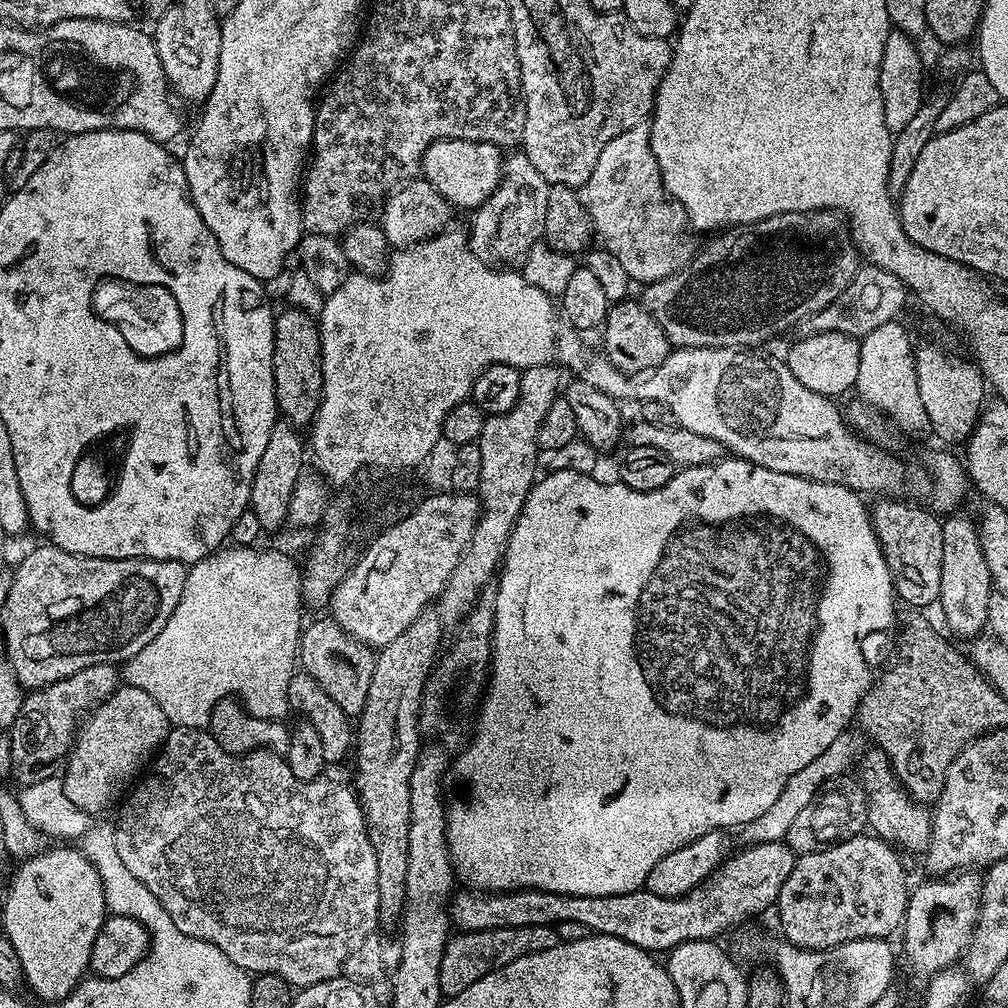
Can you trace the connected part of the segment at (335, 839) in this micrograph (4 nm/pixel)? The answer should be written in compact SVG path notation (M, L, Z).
M173 727L168 733L168 737L160 746L159 752L156 753L151 761L150 767L152 772L145 771L142 779L127 793L126 799L123 801L124 809L120 812L120 817L114 820L116 829L116 845L118 846L118 858L122 858L126 870L130 870L130 874L134 874L134 878L138 878L138 882L142 882L142 886L146 886L146 890L150 890L150 894L154 894L154 898L158 898L158 902L162 902L162 906L166 910L166 914L170 914L174 926L178 926L178 930L182 930L182 934L186 934L190 938L198 938L210 942L214 946L218 946L218 950L222 950L222 954L226 954L226 958L230 958L230 962L234 962L234 966L243 968L249 974L268 973L270 975L278 975L293 989L299 990L306 986L314 986L322 978L320 968L341 968L343 979L355 980L361 985L369 986L375 980L380 980L384 976L384 952L380 949L380 911L378 910L378 858L374 846L368 837L368 826L364 822L364 812L360 809L360 801L356 798L356 793L351 787L348 788L344 784L339 784L336 780L328 780L329 778L317 778L314 780L300 780L290 770L287 759L279 752L249 752L246 756L235 756L226 750L222 750L222 746L218 746L218 742L212 736L211 731L202 728L177 728Z

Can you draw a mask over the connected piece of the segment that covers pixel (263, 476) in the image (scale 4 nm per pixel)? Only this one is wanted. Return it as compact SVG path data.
M277 419L274 430L270 430L270 438L266 442L266 450L258 461L258 470L254 470L254 482L248 499L250 511L258 514L258 522L262 522L265 533L271 534L288 522L290 510L290 494L294 494L294 486L298 482L298 474L306 466L306 440L298 429L287 420Z

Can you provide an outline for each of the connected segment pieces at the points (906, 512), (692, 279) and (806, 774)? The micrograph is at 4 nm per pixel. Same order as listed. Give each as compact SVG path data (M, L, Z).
M880 498L870 508L872 529L880 540L882 554L886 558L888 568L892 571L892 581L896 587L897 597L904 600L912 608L928 608L940 599L942 586L942 520L935 511L927 507L915 508L912 504L903 504L900 498Z
M825 210L822 212L783 212L782 214L774 214L770 218L766 218L762 222L764 228L768 228L768 236L763 236L762 233L756 232L760 230L753 230L751 227L744 226L739 228L730 228L724 231L721 231L719 234L713 235L711 239L712 241L709 242L708 245L705 246L704 249L697 251L695 255L693 255L692 259L688 261L687 264L684 265L683 268L680 268L678 271L676 271L674 274L670 274L666 278L662 278L661 280L656 280L652 284L647 285L643 289L644 297L642 297L642 303L645 308L648 309L648 312L652 317L655 318L655 320L658 322L658 326L662 326L662 330L666 334L666 338L668 339L669 345L673 349L678 348L743 348L745 350L756 350L759 349L761 346L764 346L764 343L767 342L767 340L772 340L775 338L775 336L780 336L783 334L783 332L788 332L791 330L792 327L795 326L795 324L803 325L805 321L807 321L808 317L812 315L812 313L817 312L818 310L822 310L826 306L830 306L830 302L834 302L834 298L838 298L838 294L842 294L842 290L846 290L846 286L850 286L850 282L854 278L854 274L856 271L861 268L862 266L862 257L860 254L860 251L856 249L856 243L852 240L852 234L848 231L847 223L841 215L841 213L833 212L831 210Z
M852 731L841 732L837 740L830 742L830 746L826 746L826 750L822 750L822 754L818 754L818 758L814 758L814 762L802 766L802 770L798 770L798 774L794 774L790 778L790 782L786 782L782 794L778 794L774 806L770 806L770 810L766 810L766 814L753 816L743 825L742 833L744 832L745 841L761 844L762 842L783 840L785 834L790 830L791 824L798 819L799 812L806 810L821 795L820 787L828 783L831 785L833 781L843 777L851 769L848 768L851 764L853 767L859 761L866 748L866 736L863 731Z

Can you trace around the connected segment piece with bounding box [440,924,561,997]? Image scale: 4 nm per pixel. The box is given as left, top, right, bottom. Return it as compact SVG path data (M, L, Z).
M550 924L542 926L522 926L521 928L491 928L477 932L460 932L449 939L442 954L440 967L440 990L445 997L462 994L466 986L474 986L478 978L514 962L514 958L522 958L526 954L538 954L542 950L550 950L561 943L555 927Z

